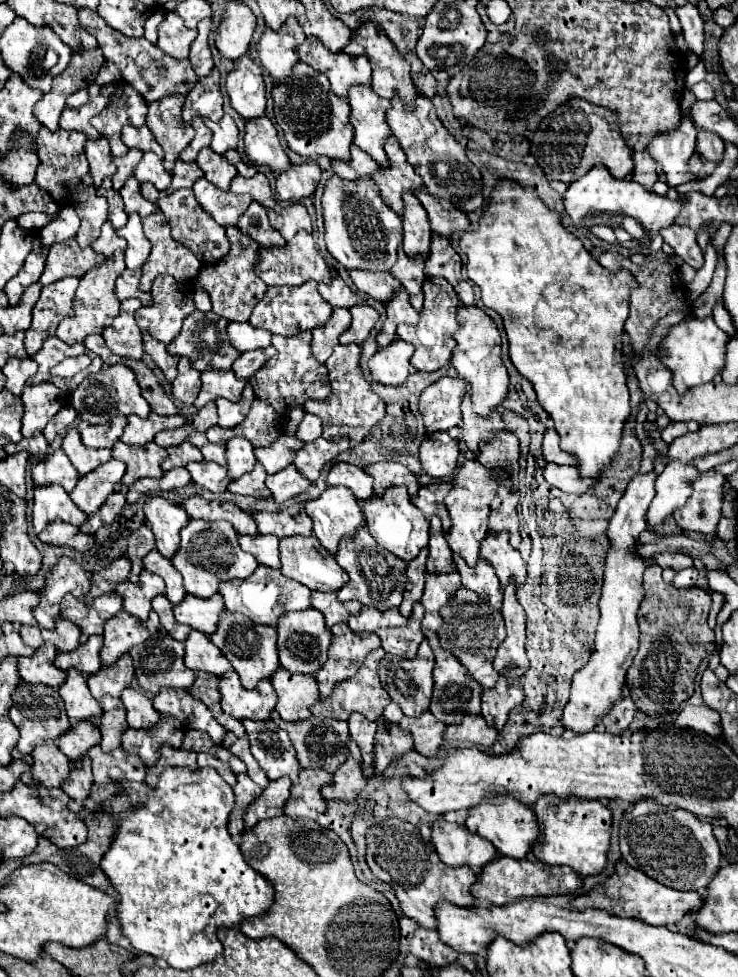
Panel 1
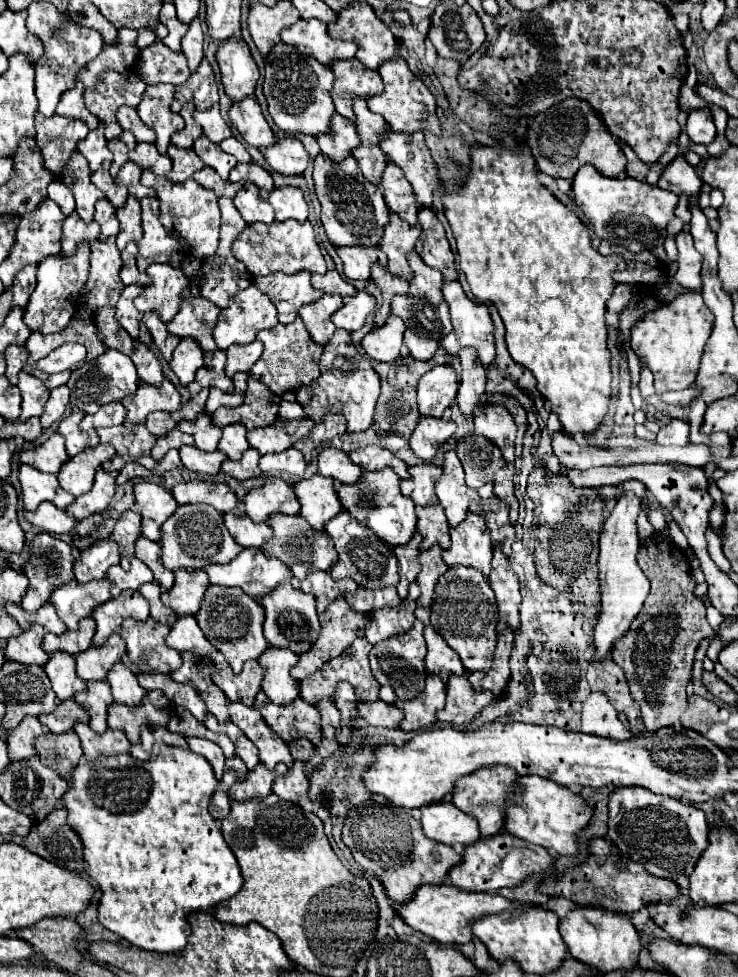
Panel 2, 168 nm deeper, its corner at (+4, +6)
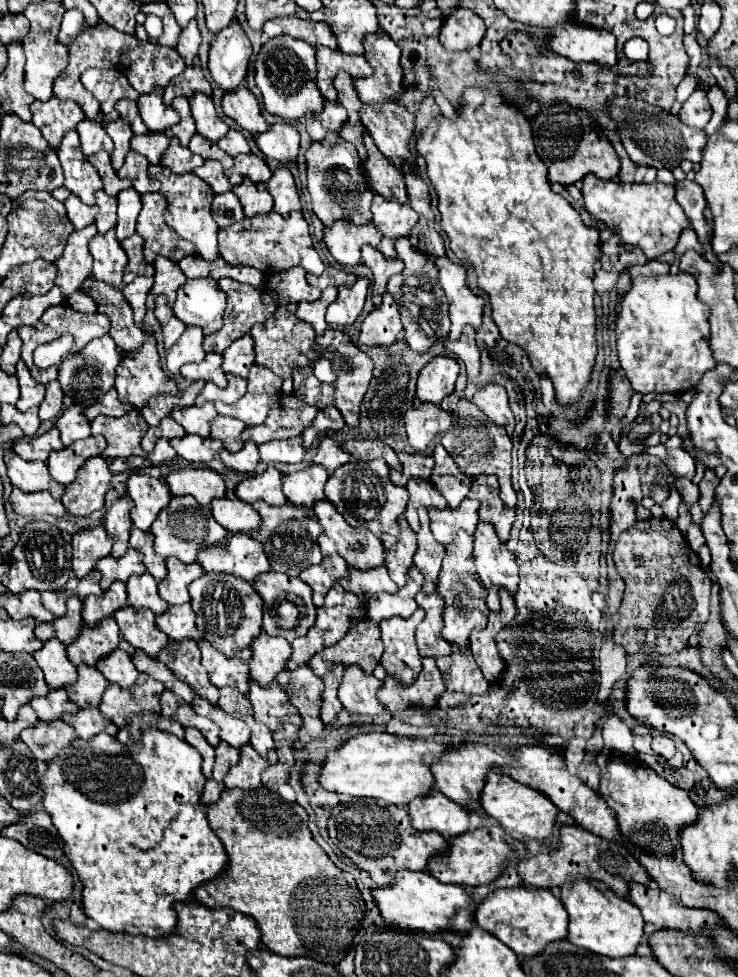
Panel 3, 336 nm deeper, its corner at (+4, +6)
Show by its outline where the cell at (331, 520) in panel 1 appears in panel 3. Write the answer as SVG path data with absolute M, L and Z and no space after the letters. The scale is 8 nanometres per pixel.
M311 465L303 471L285 475L283 493L297 509L311 511L317 501L325 499L323 487L327 479L329 479L329 473L325 469L319 469L319 465Z

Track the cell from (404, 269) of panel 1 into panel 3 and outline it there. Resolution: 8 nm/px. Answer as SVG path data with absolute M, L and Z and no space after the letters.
M375 195L371 213L373 213L375 227L383 235L379 251L387 259L397 259L397 251L393 245L399 237L409 237L411 229L419 221L419 215L411 207L395 205L393 201L383 201L383 197L379 197L379 195Z

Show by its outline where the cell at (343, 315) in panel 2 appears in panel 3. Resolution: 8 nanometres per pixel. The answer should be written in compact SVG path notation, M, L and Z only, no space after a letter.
M359 277L351 289L339 289L339 297L327 309L327 323L333 327L353 325L363 311L365 297L369 291L369 281Z

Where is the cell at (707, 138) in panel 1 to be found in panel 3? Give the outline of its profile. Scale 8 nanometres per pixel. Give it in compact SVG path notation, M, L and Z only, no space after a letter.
M695 89L693 95L683 103L679 119L695 129L705 129L705 125L711 119L711 105L701 89Z

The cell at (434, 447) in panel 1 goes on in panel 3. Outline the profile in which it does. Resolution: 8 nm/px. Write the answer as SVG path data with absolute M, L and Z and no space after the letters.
M421 403L419 407L411 407L405 411L405 429L409 445L417 453L427 451L433 437L447 431L451 423L453 423L451 413L443 411L439 405Z

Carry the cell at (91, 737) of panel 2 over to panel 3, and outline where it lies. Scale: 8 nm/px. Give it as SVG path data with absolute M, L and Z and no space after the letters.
M79 709L77 715L65 717L65 721L85 741L89 741L91 737L95 737L97 733L107 733L107 735L115 737L117 731L119 731L115 725L111 725L111 721L107 721L105 717L101 717L101 713L97 709Z

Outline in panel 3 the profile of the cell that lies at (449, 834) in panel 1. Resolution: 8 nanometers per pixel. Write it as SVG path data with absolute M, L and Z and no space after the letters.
M431 791L427 797L411 801L409 815L415 829L437 831L445 839L457 837L469 829L469 813L439 791Z

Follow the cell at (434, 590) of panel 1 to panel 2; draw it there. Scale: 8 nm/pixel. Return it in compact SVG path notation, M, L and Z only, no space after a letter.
M433 545L433 549L419 553L419 563L421 563L421 573L417 575L417 583L421 587L421 597L417 603L423 607L429 607L437 579L447 571L447 565L441 557L441 547Z

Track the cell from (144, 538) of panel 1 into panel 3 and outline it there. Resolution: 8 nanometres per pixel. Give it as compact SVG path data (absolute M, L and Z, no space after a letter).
M123 497L115 501L105 515L105 529L113 541L111 555L117 559L123 557L125 551L129 549L129 531L133 527L131 509L133 509L133 501L129 497Z

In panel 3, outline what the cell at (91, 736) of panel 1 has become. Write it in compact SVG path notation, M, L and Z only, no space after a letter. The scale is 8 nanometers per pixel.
M51 689L47 697L37 697L35 701L31 701L31 707L35 709L41 721L55 721L61 719L65 713L75 715L79 711L79 707L67 697L65 689L57 689L57 691Z

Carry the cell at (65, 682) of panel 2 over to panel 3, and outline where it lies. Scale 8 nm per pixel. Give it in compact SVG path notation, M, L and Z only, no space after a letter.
M45 641L43 649L33 653L37 665L45 673L45 681L51 689L61 689L77 679L77 667L67 659L65 645L61 641Z

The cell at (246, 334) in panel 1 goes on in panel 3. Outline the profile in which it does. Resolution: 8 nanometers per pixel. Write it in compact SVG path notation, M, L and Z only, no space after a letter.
M223 277L223 281L219 281L219 287L227 295L227 309L225 309L225 317L223 317L225 323L223 323L223 327L217 333L207 335L205 341L203 341L205 351L215 351L215 353L223 353L235 339L239 339L245 333L249 333L255 323L267 321L275 313L275 309L277 309L273 297L265 289L255 289L251 285L243 285L239 281L225 279L225 277Z

